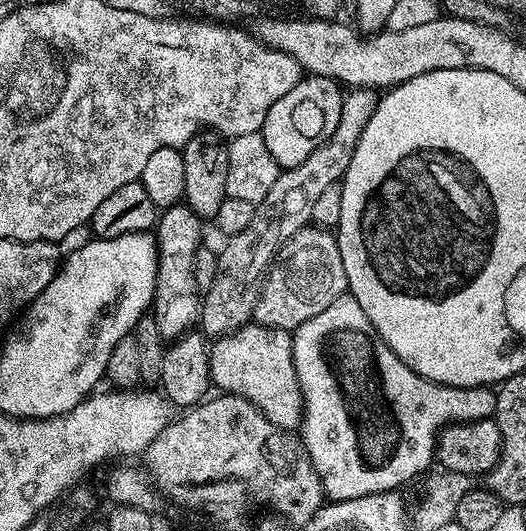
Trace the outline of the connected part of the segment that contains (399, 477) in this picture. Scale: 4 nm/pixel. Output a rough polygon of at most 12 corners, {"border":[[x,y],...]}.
{"border":[[352,295],[293,329],[331,501],[401,489],[493,387],[416,374]]}

